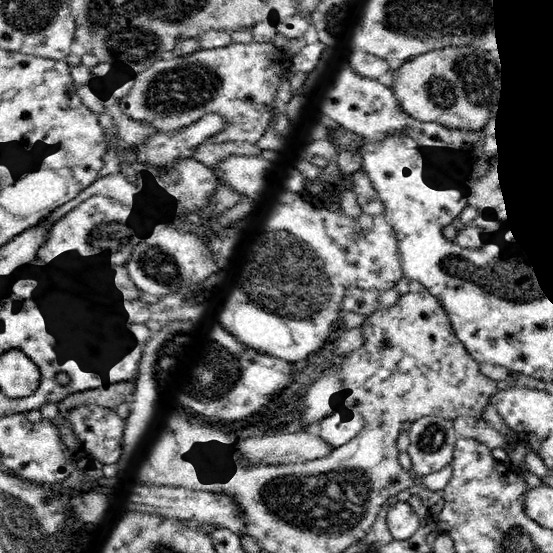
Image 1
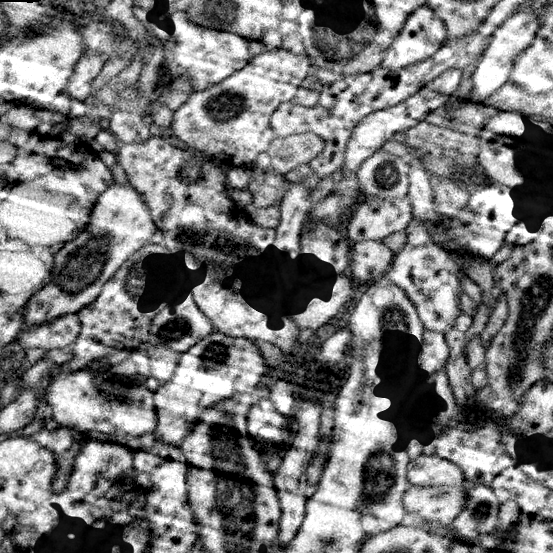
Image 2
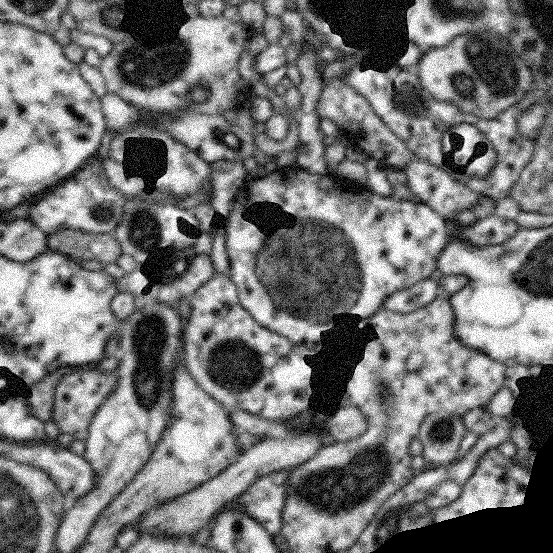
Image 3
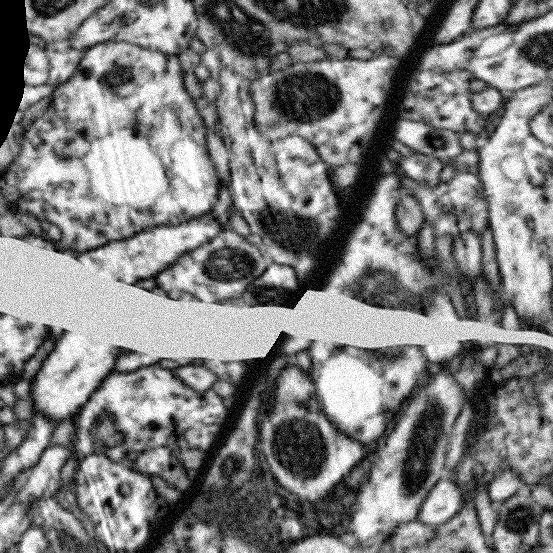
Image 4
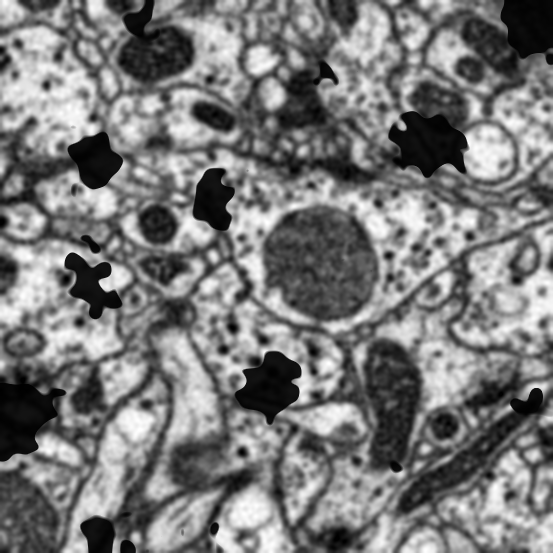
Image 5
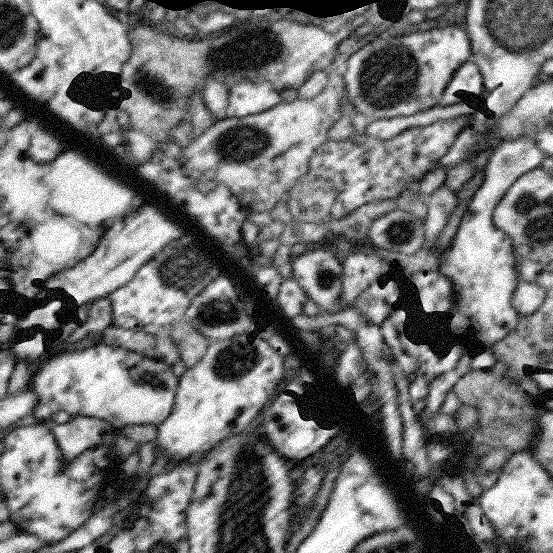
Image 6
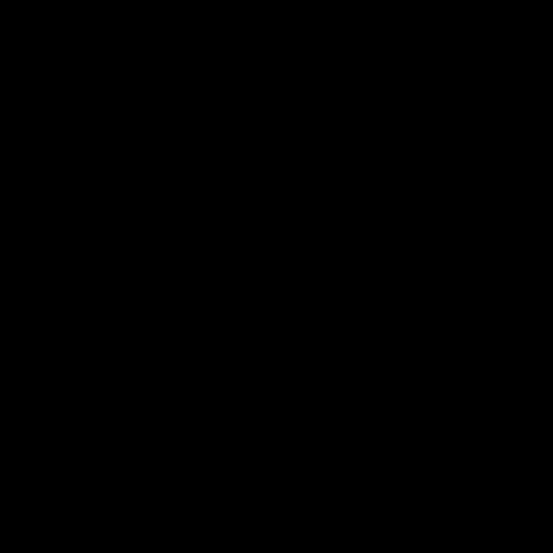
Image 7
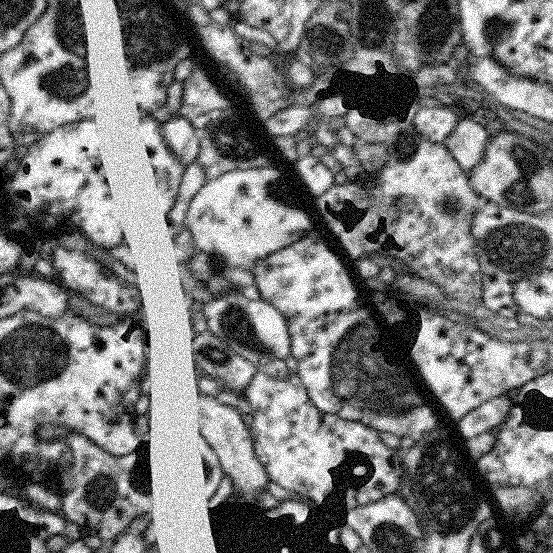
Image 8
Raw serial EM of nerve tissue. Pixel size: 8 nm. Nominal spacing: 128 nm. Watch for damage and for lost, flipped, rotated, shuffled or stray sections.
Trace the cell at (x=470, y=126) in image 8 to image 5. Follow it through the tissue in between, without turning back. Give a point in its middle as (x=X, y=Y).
(x=414, y=30)

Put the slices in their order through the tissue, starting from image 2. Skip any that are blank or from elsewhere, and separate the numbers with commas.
2, 6, 4, 1, 3, 5, 8

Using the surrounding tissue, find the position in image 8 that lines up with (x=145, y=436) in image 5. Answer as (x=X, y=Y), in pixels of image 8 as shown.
(x=149, y=536)

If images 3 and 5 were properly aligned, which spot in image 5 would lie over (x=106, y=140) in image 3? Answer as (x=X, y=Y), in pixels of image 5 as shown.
(x=120, y=132)

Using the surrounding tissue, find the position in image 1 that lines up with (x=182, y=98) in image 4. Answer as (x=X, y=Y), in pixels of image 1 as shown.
(x=67, y=97)

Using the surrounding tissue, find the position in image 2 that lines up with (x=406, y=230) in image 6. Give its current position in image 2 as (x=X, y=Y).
(x=389, y=175)

